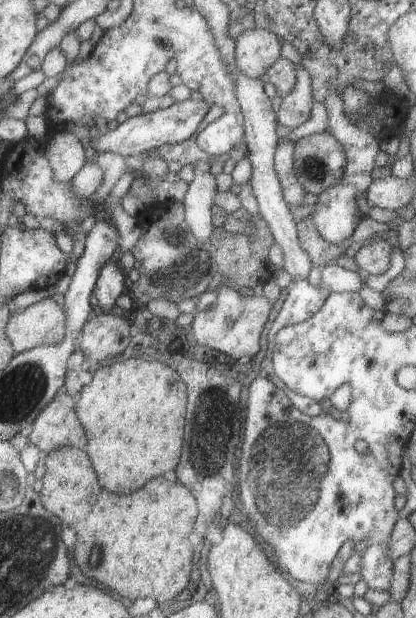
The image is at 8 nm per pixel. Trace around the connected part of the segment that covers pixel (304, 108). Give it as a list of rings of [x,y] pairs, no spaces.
[[[302,64],[294,65],[296,82],[294,88],[281,100],[276,113],[276,121],[289,129],[301,125],[310,112],[314,102],[310,90],[310,77]]]

